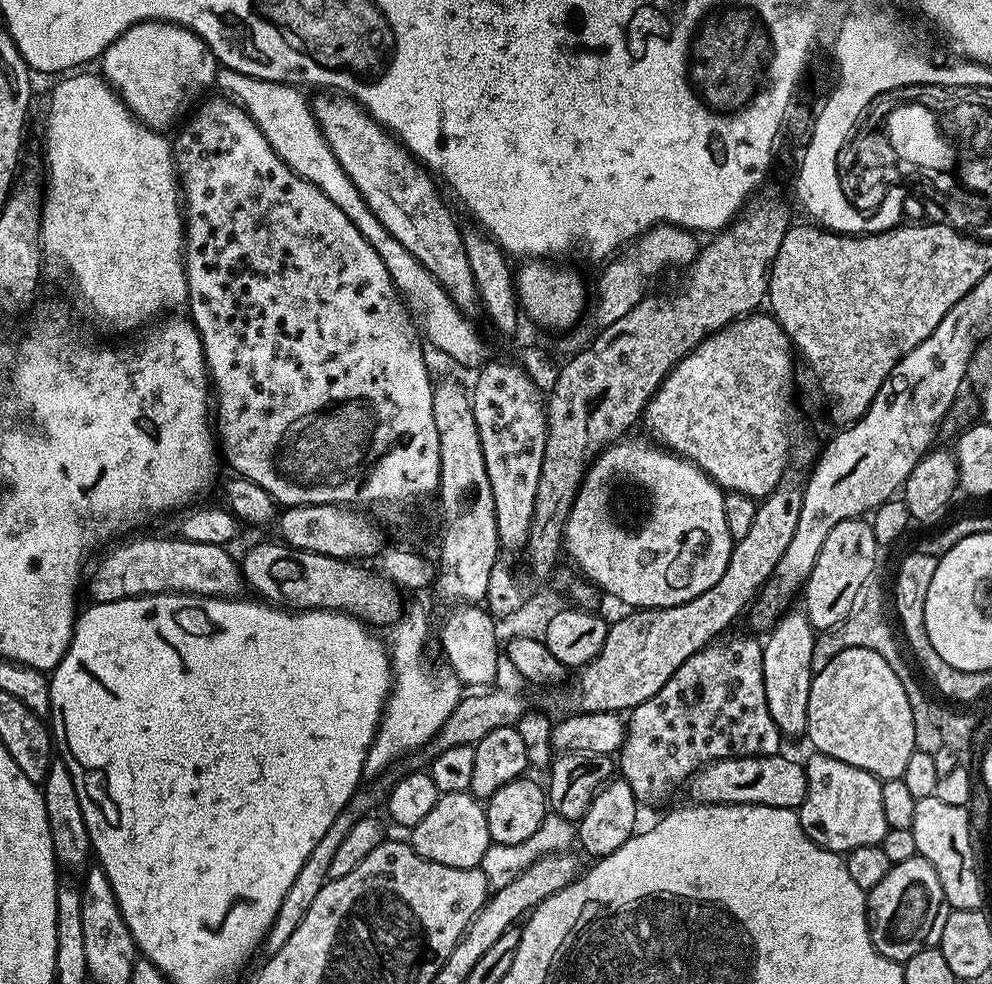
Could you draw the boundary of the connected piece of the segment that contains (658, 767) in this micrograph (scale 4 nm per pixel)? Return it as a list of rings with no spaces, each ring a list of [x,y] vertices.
[[[732,635],[717,638],[701,652],[686,658],[654,698],[627,713],[624,745],[618,753],[618,772],[633,790],[638,805],[662,803],[671,792],[679,788],[681,791],[698,769],[716,760],[731,756],[774,756],[781,751],[782,735],[771,718],[763,686],[761,641],[752,636]]]

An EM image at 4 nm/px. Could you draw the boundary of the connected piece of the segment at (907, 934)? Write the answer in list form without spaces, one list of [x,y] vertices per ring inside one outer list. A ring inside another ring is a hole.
[[[917,854],[892,868],[867,893],[868,933],[874,946],[886,958],[901,962],[914,958],[921,948],[939,945],[942,926],[946,926],[949,909],[942,906],[942,882],[929,860]]]

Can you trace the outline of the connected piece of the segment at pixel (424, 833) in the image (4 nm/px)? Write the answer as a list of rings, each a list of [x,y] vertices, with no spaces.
[[[470,792],[443,793],[429,814],[415,821],[412,836],[408,838],[412,849],[428,861],[438,862],[455,869],[479,867],[481,859],[492,843],[483,803]]]

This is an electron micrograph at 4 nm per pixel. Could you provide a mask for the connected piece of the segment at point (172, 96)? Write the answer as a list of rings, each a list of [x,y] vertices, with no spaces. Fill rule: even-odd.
[[[147,20],[138,22],[130,26],[130,30],[123,32],[100,57],[98,67],[133,116],[155,132],[163,133],[168,130],[164,128],[170,127],[172,123],[175,125],[201,99],[200,91],[203,88],[211,89],[215,85],[218,61],[216,55],[206,46],[206,42],[202,42],[202,38],[198,38],[198,34],[194,34],[189,28],[170,24],[167,20]]]

